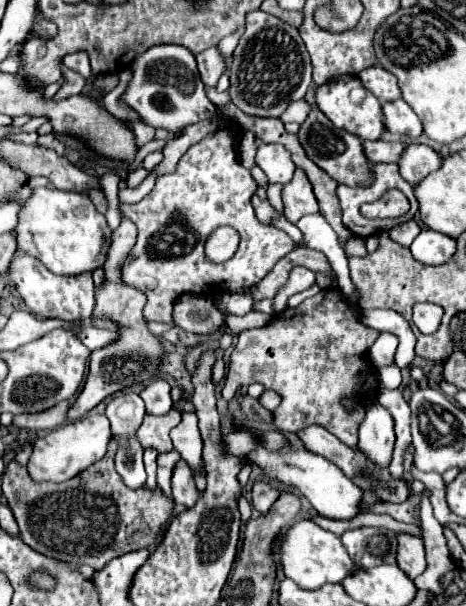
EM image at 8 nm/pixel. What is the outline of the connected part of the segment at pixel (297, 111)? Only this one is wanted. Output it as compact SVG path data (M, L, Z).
M300 99L300 101L294 101L294 103L290 103L290 105L288 105L288 109L284 111L284 115L282 115L280 119L282 119L284 123L288 123L288 121L302 123L302 121L306 119L306 115L310 113L310 109L312 109L312 105L310 105L308 101Z

